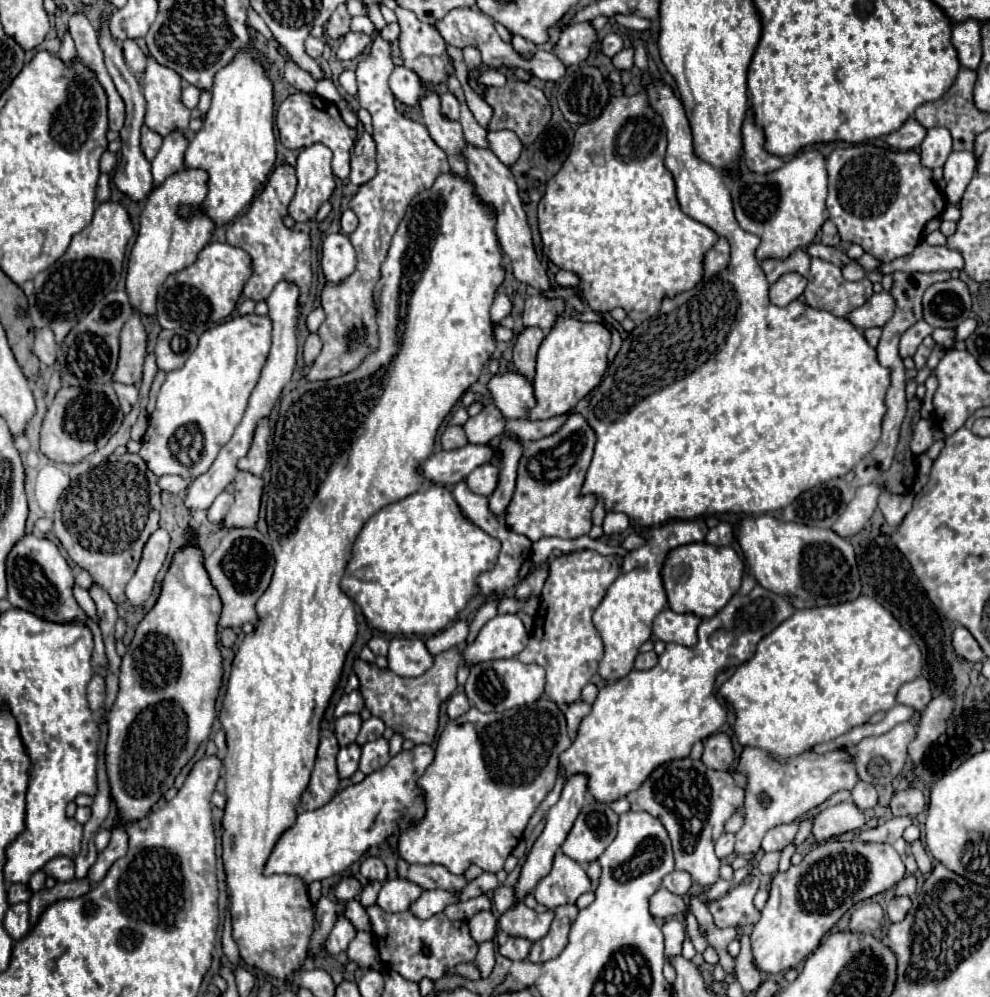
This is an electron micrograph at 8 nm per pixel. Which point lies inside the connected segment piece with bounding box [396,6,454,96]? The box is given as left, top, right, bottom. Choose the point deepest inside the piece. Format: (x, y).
(423, 50)

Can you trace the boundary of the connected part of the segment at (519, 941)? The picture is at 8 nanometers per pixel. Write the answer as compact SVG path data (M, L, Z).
M508 938L498 950L502 956L510 958L510 960L526 960L528 958L528 952L530 952L530 946L532 942L526 940L526 938Z

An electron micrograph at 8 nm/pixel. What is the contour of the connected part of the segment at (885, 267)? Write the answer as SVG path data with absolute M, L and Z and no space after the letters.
M920 242L916 250L908 256L896 258L892 262L880 262L870 254L864 254L860 260L862 268L866 272L872 272L876 268L882 270L882 274L892 274L896 270L904 272L936 272L936 270L962 270L964 258L958 250L952 250L948 246L930 246L926 242Z

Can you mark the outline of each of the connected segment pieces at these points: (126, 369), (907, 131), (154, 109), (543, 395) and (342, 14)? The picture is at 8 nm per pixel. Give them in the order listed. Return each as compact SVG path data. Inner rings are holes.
M132 314L120 332L120 358L114 382L140 384L146 358L146 332L138 314Z
M908 118L900 130L886 136L886 142L896 150L914 150L926 138L926 132L928 130L924 130L916 118Z
M148 56L148 66L146 66L146 72L144 72L142 92L144 92L144 98L148 102L148 106L146 106L146 122L144 124L150 130L156 130L162 138L168 136L168 134L172 134L172 132L180 132L186 138L190 138L190 128L188 128L190 110L180 100L182 78L174 70L160 66L152 56Z
M560 312L550 334L544 338L538 350L538 364L536 364L536 378L534 378L534 396L536 396L536 408L530 410L530 420L544 420L552 416L560 416L570 412L584 396L588 396L602 380L606 368L608 368L608 348L610 348L610 332L604 324L596 322L580 322L572 314Z
M342 4L342 6L338 6L336 10L334 10L334 14L330 16L330 20L328 20L328 36L330 38L338 38L338 36L344 36L348 30L350 30L350 14L348 14L348 10L346 10L346 6Z

